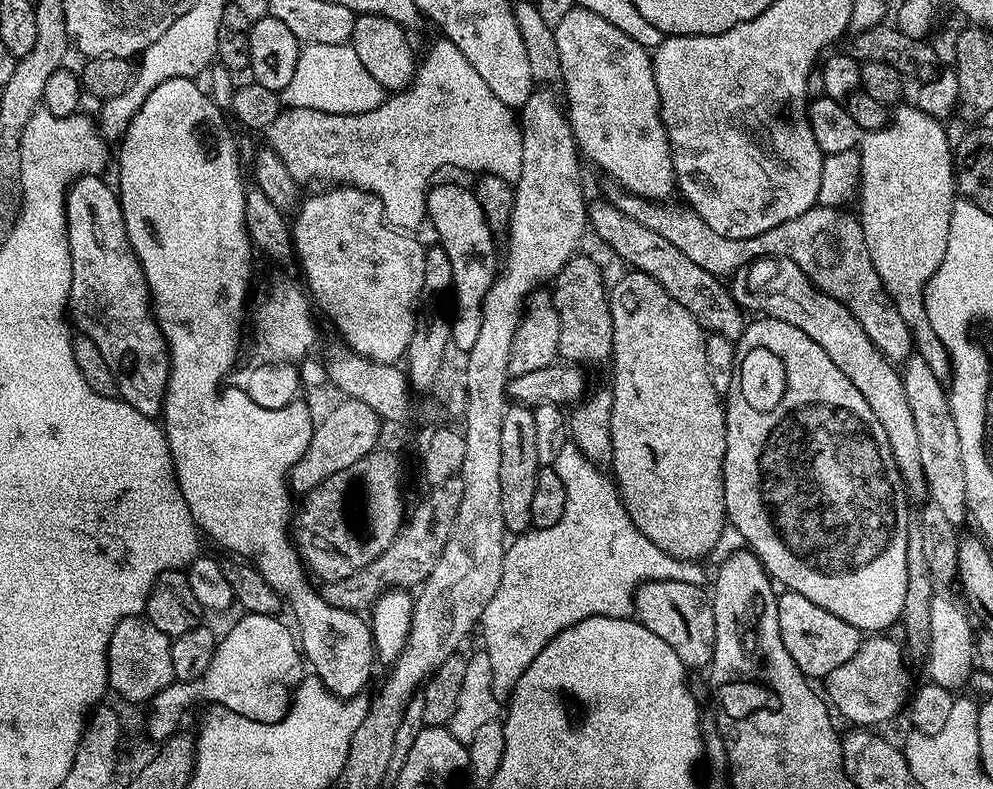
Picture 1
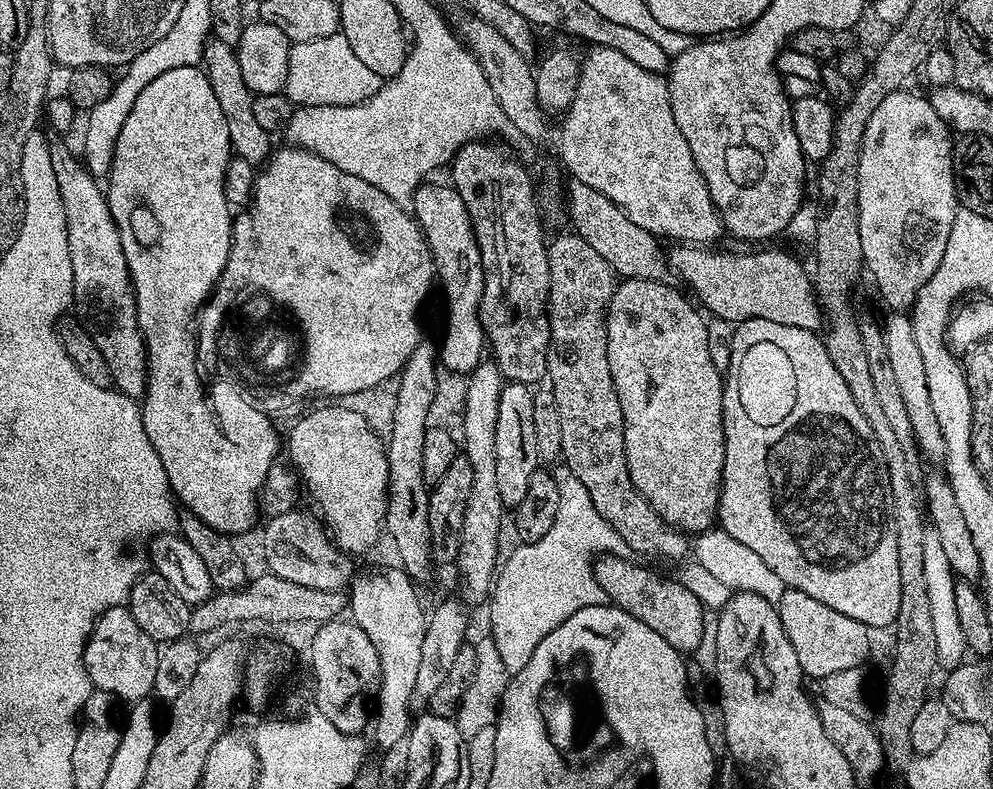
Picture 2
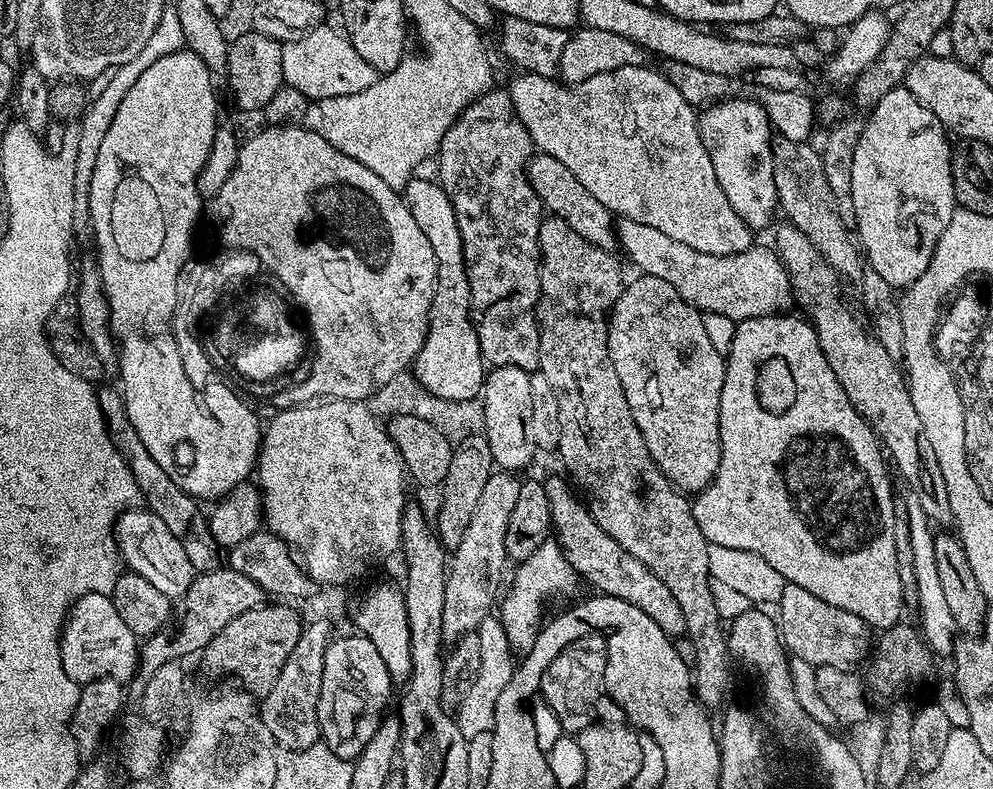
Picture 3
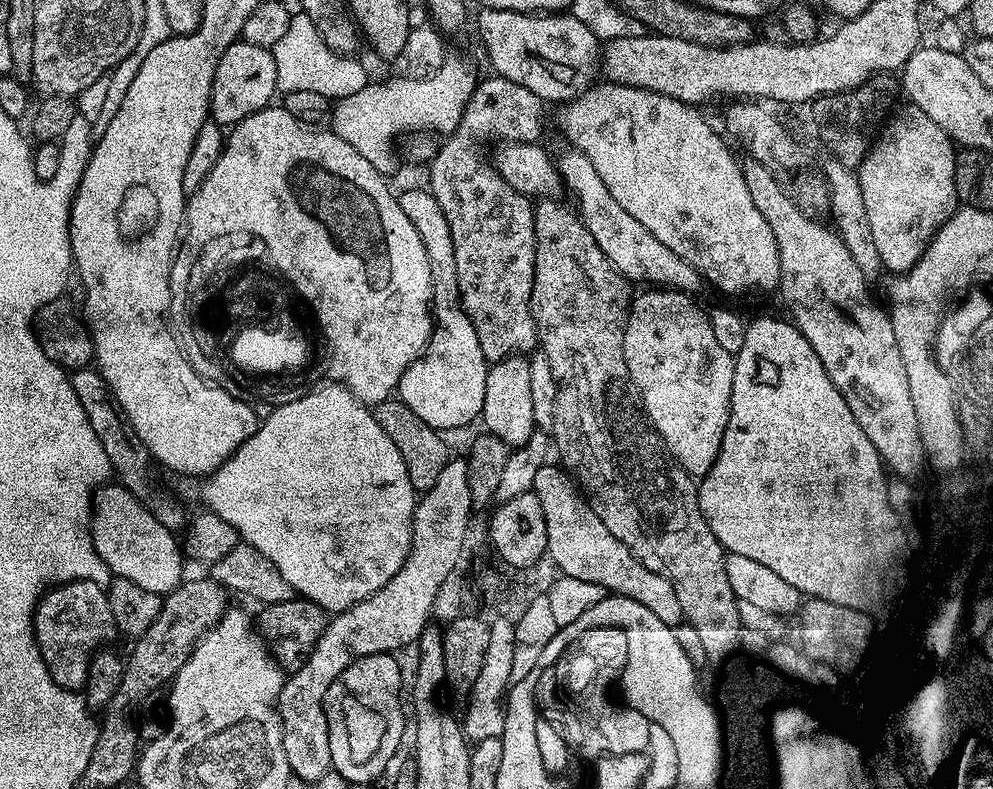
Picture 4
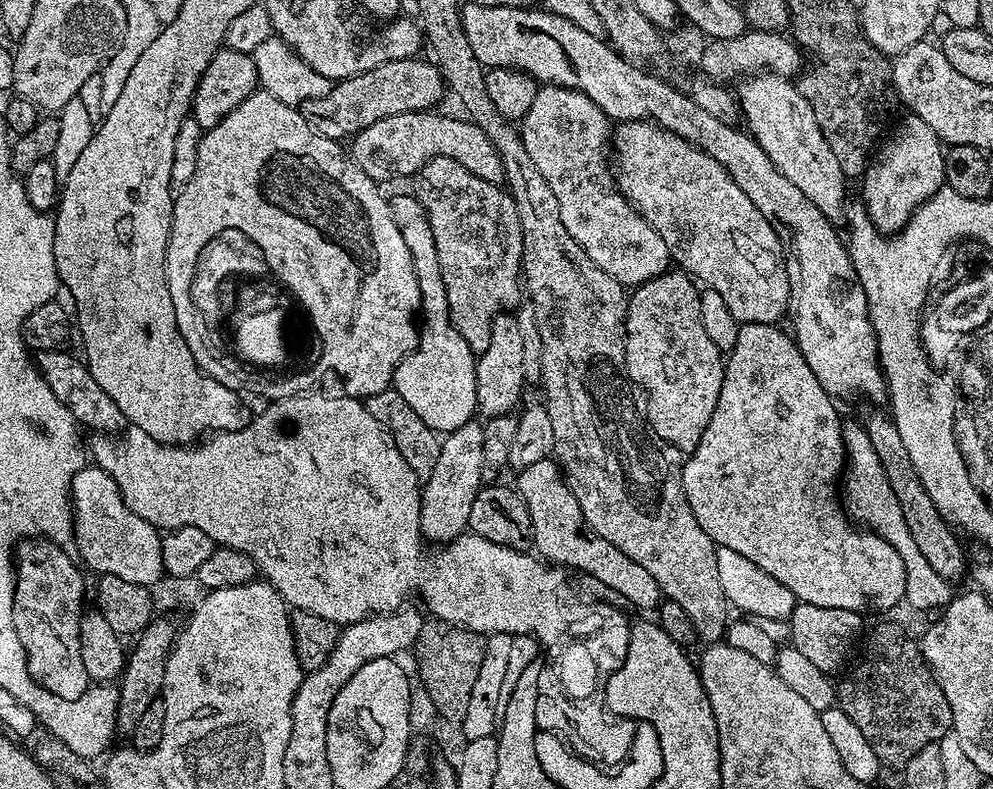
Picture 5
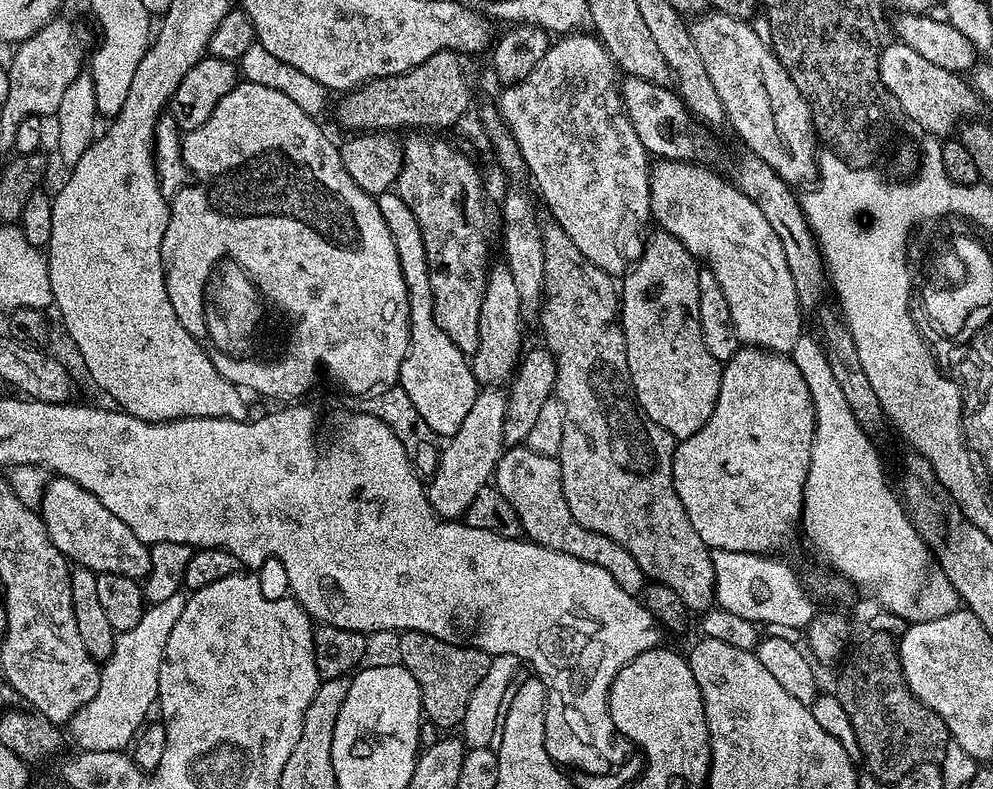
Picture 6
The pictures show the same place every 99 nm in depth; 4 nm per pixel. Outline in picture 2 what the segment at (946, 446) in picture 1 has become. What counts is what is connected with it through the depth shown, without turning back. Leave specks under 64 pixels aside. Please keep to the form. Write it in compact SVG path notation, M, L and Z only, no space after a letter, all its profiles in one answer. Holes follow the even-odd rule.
M889 311L888 317L882 320L882 327L885 336L887 357L890 358L891 372L895 373L895 395L904 407L904 412L908 415L908 424L912 427L912 432L920 442L919 451L925 457L933 456L934 459L943 461L946 456L946 449L942 446L942 426L938 426L938 414L934 414L934 406L930 402L930 386L926 382L926 369L922 363L922 353L918 351L918 341L914 338L914 326L911 315L903 311Z

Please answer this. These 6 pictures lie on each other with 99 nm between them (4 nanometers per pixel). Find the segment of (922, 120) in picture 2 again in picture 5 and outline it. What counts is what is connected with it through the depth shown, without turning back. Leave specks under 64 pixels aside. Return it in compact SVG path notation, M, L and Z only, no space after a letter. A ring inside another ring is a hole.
M915 114L905 115L905 119L896 130L887 135L887 138L877 147L870 158L866 171L862 175L863 207L868 217L874 222L877 229L885 235L893 235L908 224L913 213L928 201L934 193L942 188L944 183L944 148L942 141L934 134L930 126Z

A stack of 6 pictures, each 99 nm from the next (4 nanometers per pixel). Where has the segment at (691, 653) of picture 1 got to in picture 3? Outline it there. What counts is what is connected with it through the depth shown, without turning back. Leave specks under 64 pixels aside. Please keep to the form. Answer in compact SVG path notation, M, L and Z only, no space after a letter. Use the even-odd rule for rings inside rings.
M561 476L545 479L543 485L546 498L550 498L555 539L577 577L583 583L585 580L599 595L622 598L622 602L638 606L638 610L642 610L642 614L647 614L658 625L658 630L662 630L666 635L673 638L683 637L685 630L682 606L678 606L678 601L674 594L670 594L666 582L662 582L658 574L646 570L646 566L642 566L642 562L638 562L634 554L622 550L622 546L618 546L618 542L614 542L614 538L610 538L610 534L606 534L606 530L598 526L598 522L594 522L594 518L588 513L587 504L573 491L569 481Z

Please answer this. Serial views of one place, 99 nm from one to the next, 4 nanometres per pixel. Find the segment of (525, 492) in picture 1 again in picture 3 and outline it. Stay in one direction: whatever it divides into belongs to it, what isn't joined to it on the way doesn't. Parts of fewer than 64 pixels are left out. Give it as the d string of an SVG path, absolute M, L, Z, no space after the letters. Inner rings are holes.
M518 366L492 368L485 375L482 401L485 408L483 435L488 439L493 465L513 474L519 473L537 455L533 435L530 434L531 375Z

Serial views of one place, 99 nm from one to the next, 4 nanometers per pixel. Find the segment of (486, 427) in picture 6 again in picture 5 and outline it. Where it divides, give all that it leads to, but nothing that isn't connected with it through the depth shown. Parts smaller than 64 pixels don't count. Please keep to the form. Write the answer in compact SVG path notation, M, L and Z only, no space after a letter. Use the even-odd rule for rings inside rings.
M466 423L441 439L438 462L420 489L420 529L425 541L443 546L468 532L470 506L482 487L483 469L484 429L479 423Z

